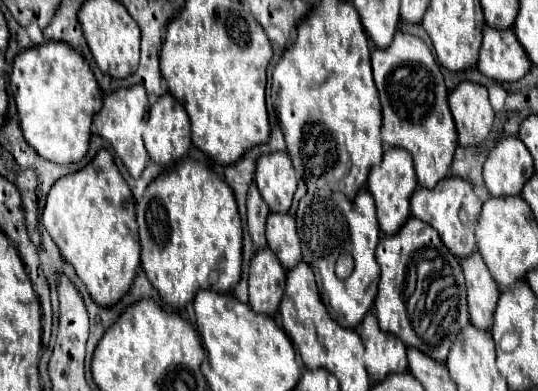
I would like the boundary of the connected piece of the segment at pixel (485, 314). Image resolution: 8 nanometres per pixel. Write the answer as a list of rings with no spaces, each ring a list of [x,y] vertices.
[[[473,252],[471,256],[463,258],[461,268],[465,274],[471,324],[481,330],[489,330],[491,316],[495,312],[497,298],[499,298],[499,286],[489,274],[479,252]]]

